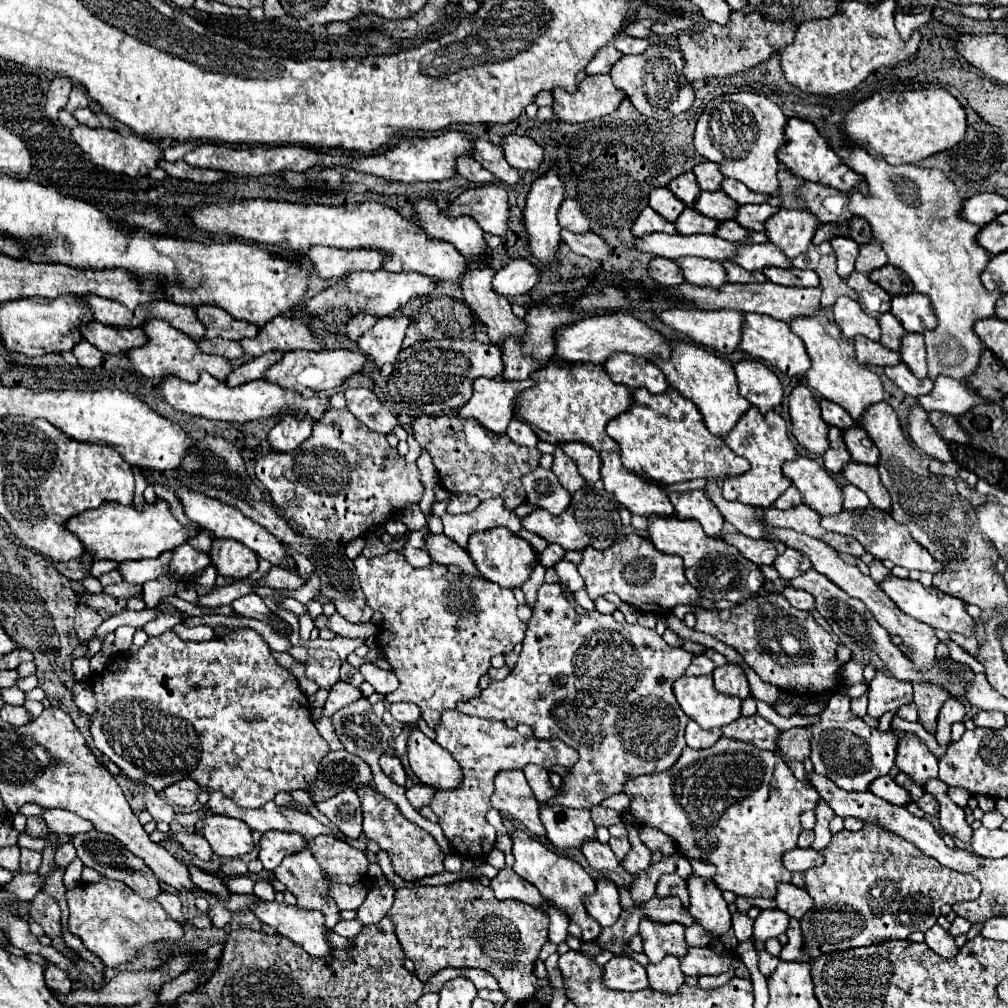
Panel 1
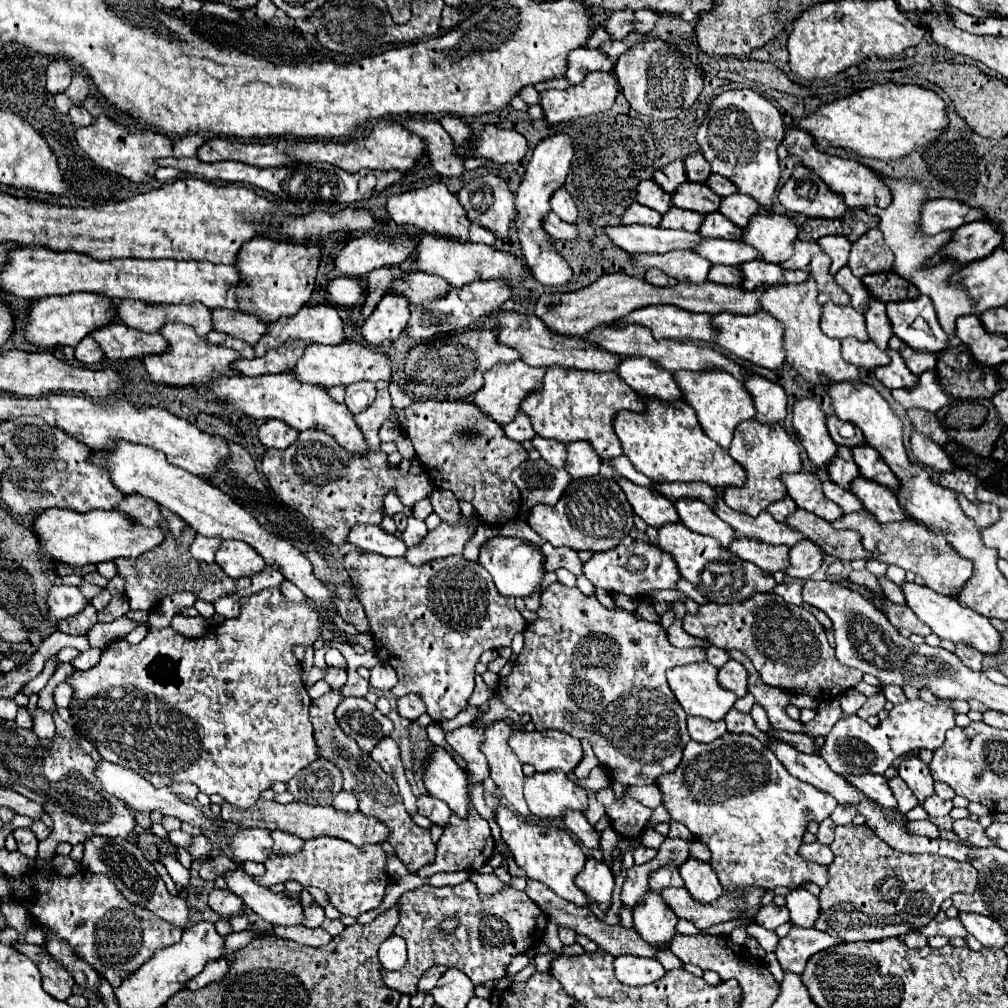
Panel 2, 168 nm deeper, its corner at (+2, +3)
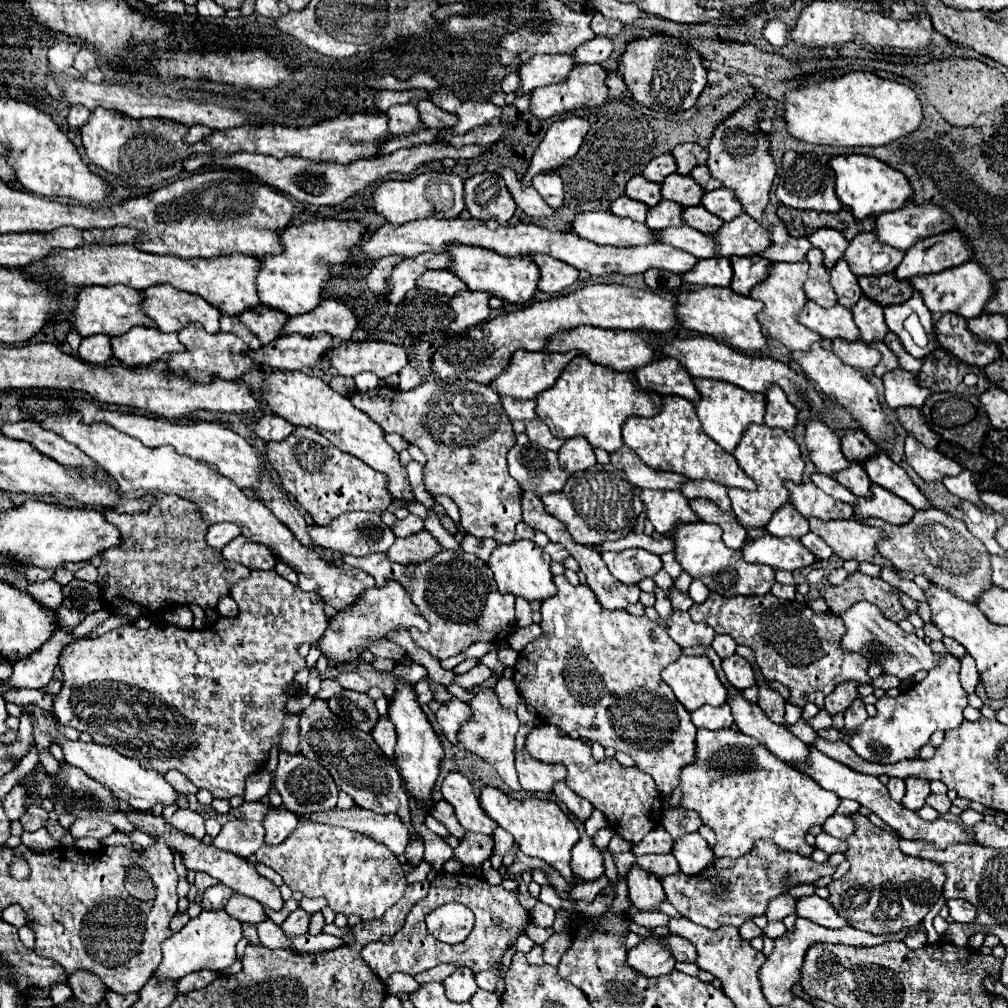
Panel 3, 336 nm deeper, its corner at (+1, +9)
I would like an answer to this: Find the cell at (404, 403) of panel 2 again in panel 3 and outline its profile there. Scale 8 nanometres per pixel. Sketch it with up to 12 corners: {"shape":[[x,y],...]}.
{"shape":[[409,364],[399,372],[399,388],[413,388],[423,380]]}

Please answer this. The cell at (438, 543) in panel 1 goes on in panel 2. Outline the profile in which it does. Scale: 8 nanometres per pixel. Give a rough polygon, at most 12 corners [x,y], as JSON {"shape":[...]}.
{"shape":[[410,516],[402,532],[406,546],[416,546],[428,534],[422,520]]}

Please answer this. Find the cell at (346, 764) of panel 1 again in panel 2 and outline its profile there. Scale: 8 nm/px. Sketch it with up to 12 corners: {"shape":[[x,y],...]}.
{"shape":[[318,758],[286,786],[298,802],[328,806],[342,790],[334,762]]}

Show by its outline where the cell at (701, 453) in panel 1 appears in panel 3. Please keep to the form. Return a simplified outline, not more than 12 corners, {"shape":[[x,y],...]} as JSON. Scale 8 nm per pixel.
{"shape":[[665,396],[623,440],[649,468],[757,488],[703,432],[695,406]]}

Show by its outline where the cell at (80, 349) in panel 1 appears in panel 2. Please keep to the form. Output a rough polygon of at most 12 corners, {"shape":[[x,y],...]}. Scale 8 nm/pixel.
{"shape":[[90,336],[74,348],[76,360],[92,366],[104,352]]}

